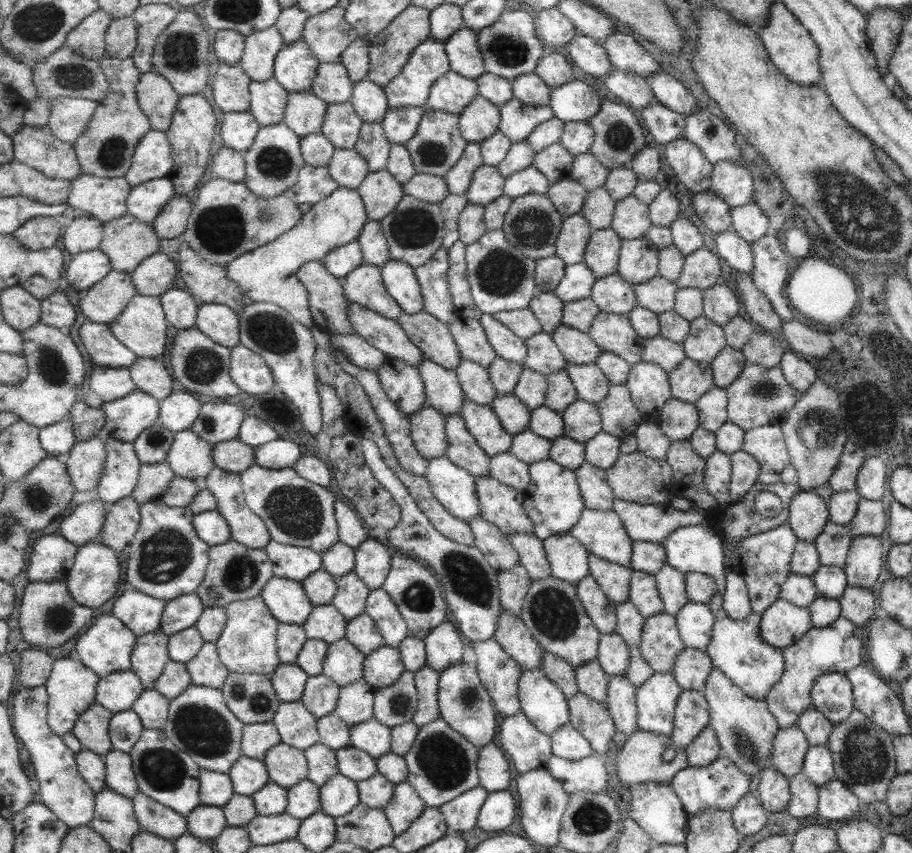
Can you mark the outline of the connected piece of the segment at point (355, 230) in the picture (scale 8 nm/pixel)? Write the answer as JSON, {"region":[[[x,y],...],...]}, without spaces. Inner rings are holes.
{"region":[[[340,186],[325,200],[306,208],[300,223],[281,235],[280,239],[239,256],[225,267],[248,302],[279,304],[287,308],[293,318],[311,329],[315,324],[310,309],[309,291],[297,278],[298,270],[306,262],[323,260],[333,249],[358,241],[369,220],[364,197],[358,189]]]}

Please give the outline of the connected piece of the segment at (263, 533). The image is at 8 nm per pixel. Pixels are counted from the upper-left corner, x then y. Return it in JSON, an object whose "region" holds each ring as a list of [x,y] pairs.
{"region":[[[216,468],[209,476],[197,481],[203,488],[209,489],[217,498],[218,511],[228,520],[232,528],[232,538],[238,540],[241,544],[249,548],[264,549],[272,542],[272,535],[269,532],[268,525],[253,509],[247,505],[245,499],[244,486],[241,475],[235,472],[228,472],[221,468]]]}

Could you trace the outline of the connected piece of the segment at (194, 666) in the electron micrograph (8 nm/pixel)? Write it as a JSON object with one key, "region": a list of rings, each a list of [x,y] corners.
{"region":[[[205,643],[196,658],[187,665],[192,684],[201,684],[209,688],[222,689],[231,673],[220,659],[216,643]]]}

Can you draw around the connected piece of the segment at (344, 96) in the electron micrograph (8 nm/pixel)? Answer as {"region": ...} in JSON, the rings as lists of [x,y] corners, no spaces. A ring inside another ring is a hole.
{"region":[[[340,62],[320,63],[311,91],[322,100],[331,103],[345,103],[352,99],[355,83],[348,68]]]}

